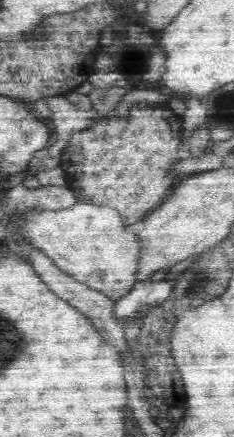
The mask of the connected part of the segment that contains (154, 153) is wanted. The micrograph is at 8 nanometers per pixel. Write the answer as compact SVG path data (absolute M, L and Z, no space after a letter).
M135 104L125 119L108 116L94 125L73 130L65 142L59 166L65 171L66 184L76 200L113 208L126 227L161 203L175 184L167 177L167 170L177 160L182 140L182 129L177 132L173 114L170 107Z

